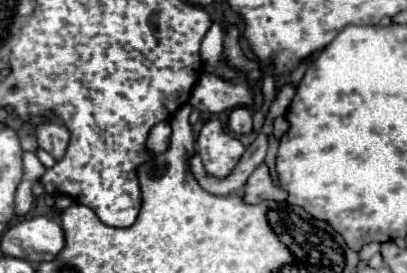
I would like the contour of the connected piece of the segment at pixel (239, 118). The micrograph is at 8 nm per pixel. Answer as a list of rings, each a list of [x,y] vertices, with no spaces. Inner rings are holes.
[[[233,108],[227,116],[227,128],[235,134],[251,134],[251,112],[249,108]]]

